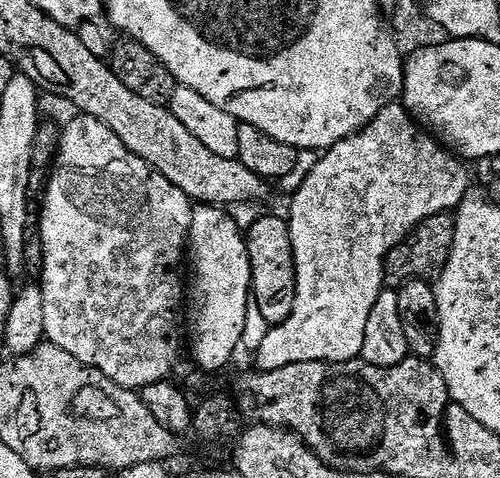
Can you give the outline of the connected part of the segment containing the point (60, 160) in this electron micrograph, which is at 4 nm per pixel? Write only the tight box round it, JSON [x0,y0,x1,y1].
[38,114,194,392]

